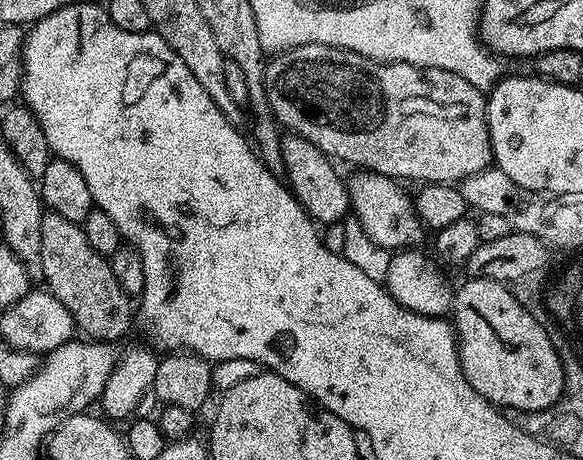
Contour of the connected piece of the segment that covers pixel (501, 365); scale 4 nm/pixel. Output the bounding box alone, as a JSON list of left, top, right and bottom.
[453,278,565,412]

